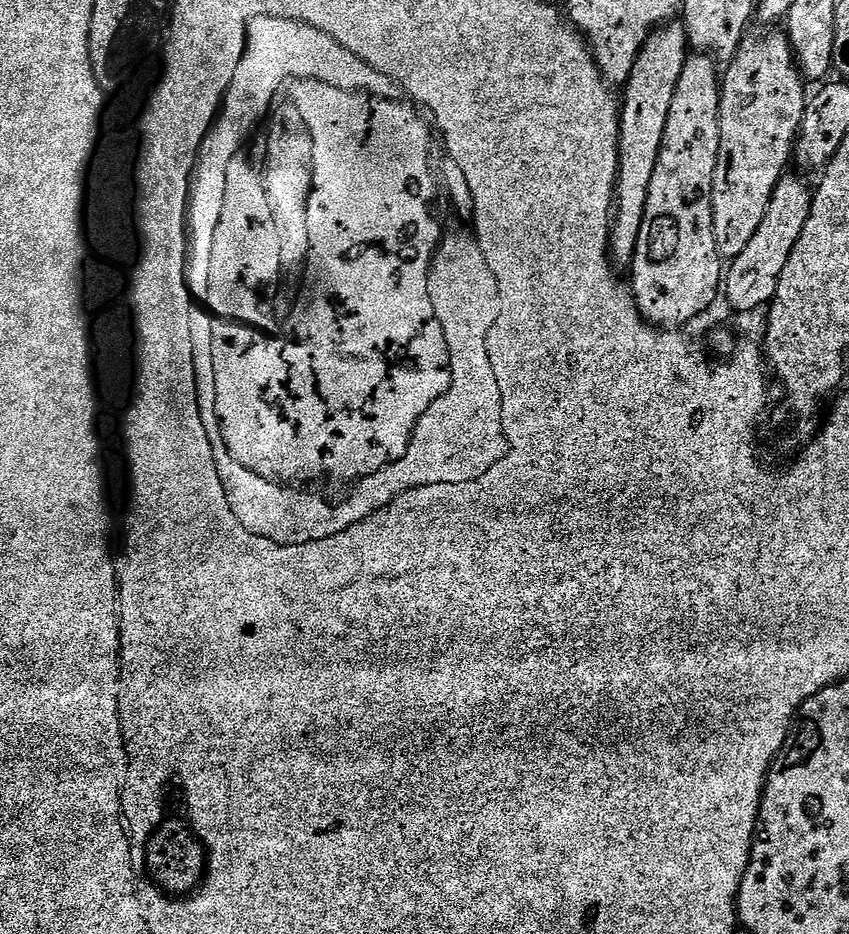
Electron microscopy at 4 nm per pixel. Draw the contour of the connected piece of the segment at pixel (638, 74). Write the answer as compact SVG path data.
M669 22L653 32L652 37L644 43L642 50L638 54L638 58L634 62L634 70L630 70L630 78L627 84L623 85L622 103L619 105L620 109L620 137L618 138L618 164L616 166L616 187L614 189L614 211L612 213L612 229L608 235L608 255L617 269L624 268L624 270L631 269L632 259L636 253L638 246L638 234L642 230L642 218L646 214L646 198L650 194L650 178L654 178L654 166L658 166L658 154L662 146L662 134L666 130L666 118L670 114L670 102L674 102L674 90L678 87L678 78L682 78L682 66L686 66L690 55L690 45L688 42L688 35L684 32L683 23Z

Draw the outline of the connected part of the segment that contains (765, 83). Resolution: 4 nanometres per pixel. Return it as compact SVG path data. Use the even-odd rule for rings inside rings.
M768 30L765 36L749 35L740 44L740 48L736 52L735 58L727 61L725 70L722 72L722 83L720 85L720 145L718 146L718 162L714 170L714 178L712 179L712 213L714 214L714 242L716 249L720 251L721 257L725 261L731 262L735 256L742 254L742 250L746 250L750 238L754 238L754 233L758 231L758 226L762 223L762 218L766 214L766 206L770 206L772 201L772 191L780 177L785 175L784 168L794 156L794 145L796 143L796 134L800 130L802 122L802 114L806 103L806 87L805 81L802 79L800 69L796 66L796 61L792 55L792 47L788 41L787 35L783 31L772 32L776 30Z

